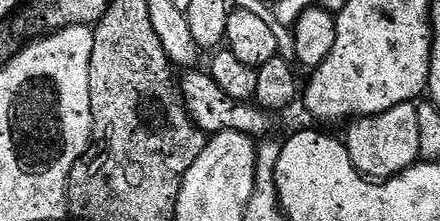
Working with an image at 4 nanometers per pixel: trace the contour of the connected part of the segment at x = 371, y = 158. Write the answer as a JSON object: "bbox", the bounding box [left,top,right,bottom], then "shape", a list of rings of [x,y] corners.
{"bbox":[345,103,421,181],"shape":[[[402,103],[380,115],[365,115],[354,120],[345,134],[347,152],[353,165],[372,181],[392,179],[420,162],[421,128],[417,125],[417,106]]]}

